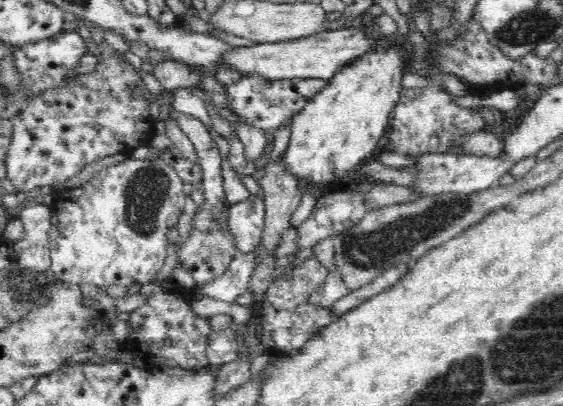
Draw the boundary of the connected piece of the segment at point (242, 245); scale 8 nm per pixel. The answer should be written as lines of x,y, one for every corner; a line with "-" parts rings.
250,195
246,200
232,205
228,225
236,236
241,253
252,251
260,243
266,227
265,200

